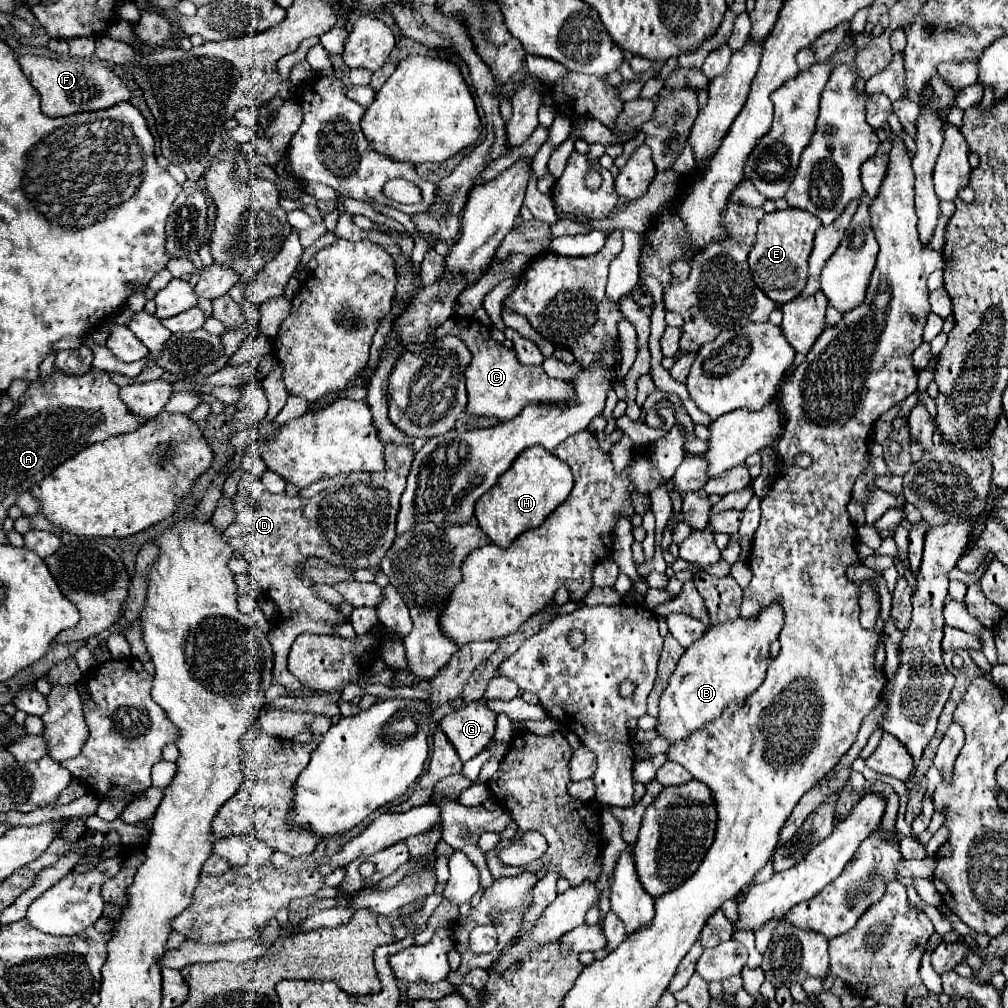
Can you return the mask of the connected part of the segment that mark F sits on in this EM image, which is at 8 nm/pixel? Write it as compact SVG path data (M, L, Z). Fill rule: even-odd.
M22 55L18 59L24 75L30 79L34 89L40 93L40 107L46 117L74 115L82 111L102 111L110 109L122 101L130 101L132 93L126 83L104 67L100 61L90 59L48 59L38 55Z

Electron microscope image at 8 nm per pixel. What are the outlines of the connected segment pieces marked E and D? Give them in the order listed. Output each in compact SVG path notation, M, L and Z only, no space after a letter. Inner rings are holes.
M776 209L774 213L766 213L758 225L758 235L756 235L756 245L752 247L750 255L748 255L748 263L750 263L750 271L752 277L756 281L756 285L774 301L778 303L788 303L792 299L796 299L800 295L800 291L804 289L806 281L808 281L808 257L812 253L812 241L814 241L814 233L816 229L822 225L822 221L818 221L818 217L812 217L806 211L800 209Z
M388 443L384 457L386 469L382 473L350 473L342 485L328 487L310 499L300 495L290 497L288 493L268 493L261 479L250 472L245 472L238 483L233 498L236 516L232 523L242 527L242 555L248 561L250 577L280 607L278 623L268 633L268 641L274 651L272 677L286 689L302 687L286 667L294 639L300 633L330 635L334 623L346 621L346 617L342 617L334 605L314 595L310 581L300 579L298 563L316 555L332 565L366 569L370 565L378 565L394 543L398 503L406 489L414 449L410 449L406 443Z

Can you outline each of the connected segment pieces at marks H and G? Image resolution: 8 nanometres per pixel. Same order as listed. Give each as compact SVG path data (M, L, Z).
M530 447L522 451L512 467L502 473L498 483L478 499L476 519L494 545L508 547L520 533L538 527L558 505L562 505L568 499L572 485L574 479L564 461L542 447Z
M482 699L448 713L440 721L440 729L446 733L462 761L476 757L490 745L494 737L494 725L496 713Z

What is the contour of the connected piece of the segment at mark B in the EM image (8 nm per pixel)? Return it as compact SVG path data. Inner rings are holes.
M778 603L764 609L754 621L734 619L732 623L714 625L702 641L686 649L670 675L668 687L660 697L660 713L656 731L674 745L678 739L690 737L702 725L718 719L730 703L742 705L764 681L768 669L768 647L778 637L784 623L784 613Z

